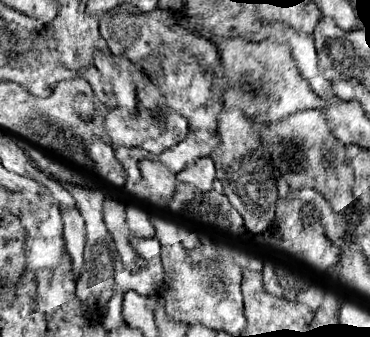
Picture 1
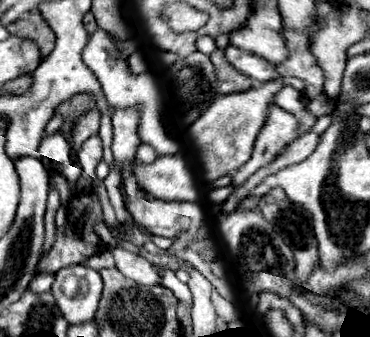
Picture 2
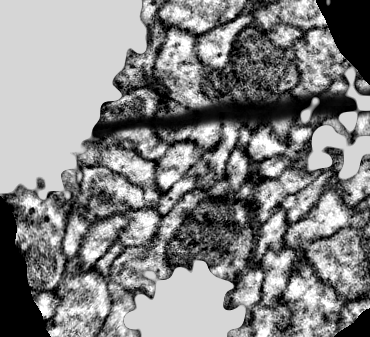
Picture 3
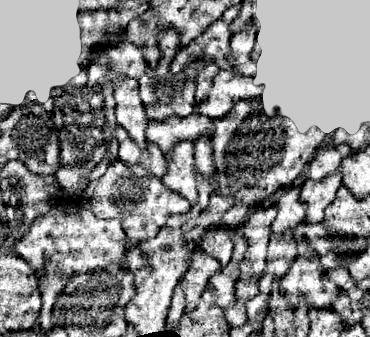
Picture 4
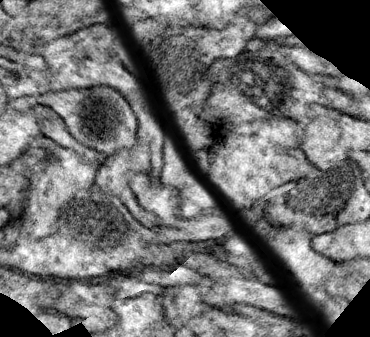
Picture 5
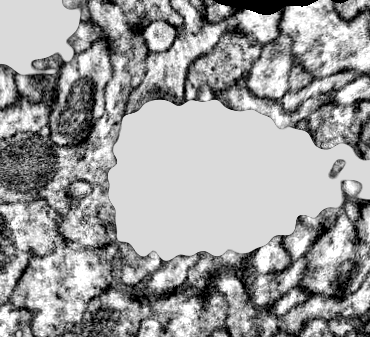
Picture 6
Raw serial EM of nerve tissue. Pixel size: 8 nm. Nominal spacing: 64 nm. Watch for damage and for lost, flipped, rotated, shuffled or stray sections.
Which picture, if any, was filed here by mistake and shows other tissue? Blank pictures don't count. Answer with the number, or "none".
2

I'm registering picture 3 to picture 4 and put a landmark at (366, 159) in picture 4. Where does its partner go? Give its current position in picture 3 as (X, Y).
(272, 327)

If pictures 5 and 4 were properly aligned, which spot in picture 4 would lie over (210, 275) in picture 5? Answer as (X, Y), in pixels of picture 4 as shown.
(263, 251)

